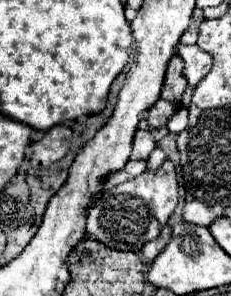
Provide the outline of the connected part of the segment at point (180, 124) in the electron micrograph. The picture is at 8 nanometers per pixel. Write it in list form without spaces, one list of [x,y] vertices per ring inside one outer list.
[[[187,107],[177,109],[177,113],[175,113],[175,115],[169,119],[169,123],[167,123],[169,131],[171,131],[171,133],[181,133],[181,131],[187,127],[187,115],[189,115]]]

